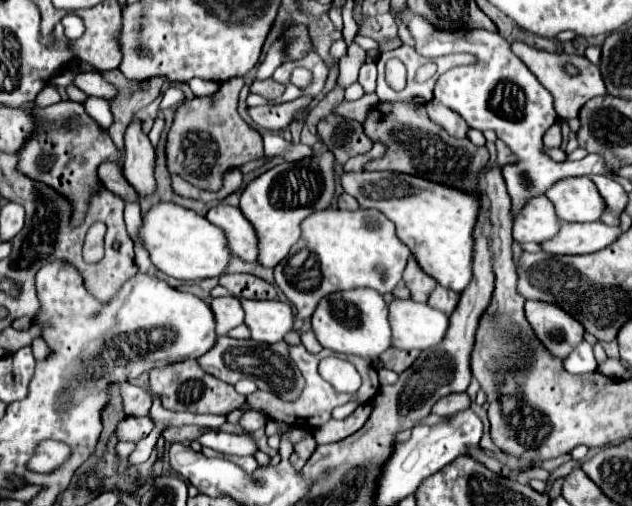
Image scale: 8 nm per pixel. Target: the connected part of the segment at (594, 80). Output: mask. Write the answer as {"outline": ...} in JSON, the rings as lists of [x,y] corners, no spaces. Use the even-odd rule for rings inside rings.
{"outline":[[[512,42],[512,52],[530,68],[530,72],[540,80],[540,84],[552,92],[554,96],[554,108],[558,112],[558,116],[562,120],[570,120],[570,118],[578,118],[578,112],[580,108],[590,100],[590,98],[596,98],[596,96],[604,96],[608,94],[604,82],[602,82],[602,76],[600,76],[600,70],[598,66],[594,66],[588,58],[584,56],[568,56],[568,54],[550,54],[550,52],[544,52],[544,50],[536,50],[536,48],[530,48],[528,44],[524,42]],[[568,64],[574,64],[574,68],[578,70],[578,74],[570,76],[566,72],[566,66]]]}

